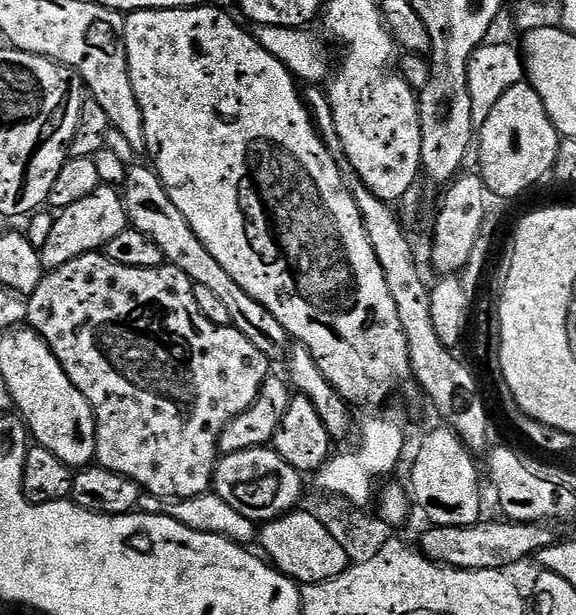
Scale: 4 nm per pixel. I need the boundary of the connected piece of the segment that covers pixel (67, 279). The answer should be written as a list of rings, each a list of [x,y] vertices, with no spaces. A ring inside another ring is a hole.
[[[102,251],[90,252],[60,268],[50,269],[43,281],[27,301],[26,327],[31,328],[53,350],[57,362],[69,374],[69,382],[85,394],[89,406],[95,415],[95,460],[98,467],[108,468],[125,478],[139,484],[140,489],[149,496],[162,496],[164,500],[184,500],[200,496],[212,487],[215,479],[215,465],[219,452],[219,435],[229,421],[237,418],[257,398],[261,386],[269,375],[269,362],[245,334],[233,327],[215,325],[205,318],[198,309],[194,298],[194,284],[181,270],[164,263],[161,268],[134,268],[133,266],[117,266]]]

